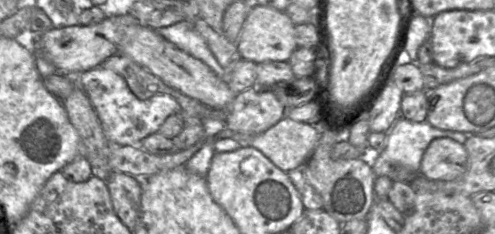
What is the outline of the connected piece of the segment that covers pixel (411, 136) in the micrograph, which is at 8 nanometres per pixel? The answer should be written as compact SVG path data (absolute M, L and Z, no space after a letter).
M399 117L387 133L386 147L379 154L372 154L370 165L375 177L388 176L392 182L406 181L408 175L419 173L422 156L430 142L437 138L450 138L464 144L468 135L463 132L440 130L427 121L412 122Z

